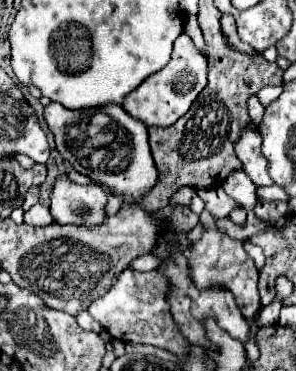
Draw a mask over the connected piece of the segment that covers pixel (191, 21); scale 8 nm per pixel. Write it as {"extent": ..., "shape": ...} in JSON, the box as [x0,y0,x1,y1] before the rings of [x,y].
{"extent":[183,16,205,56],"shape":[[[187,16],[185,20],[185,26],[183,26],[183,32],[193,38],[193,44],[197,46],[197,50],[205,56],[205,40],[203,40],[203,32],[199,28],[199,22],[197,22],[197,16]]]}

